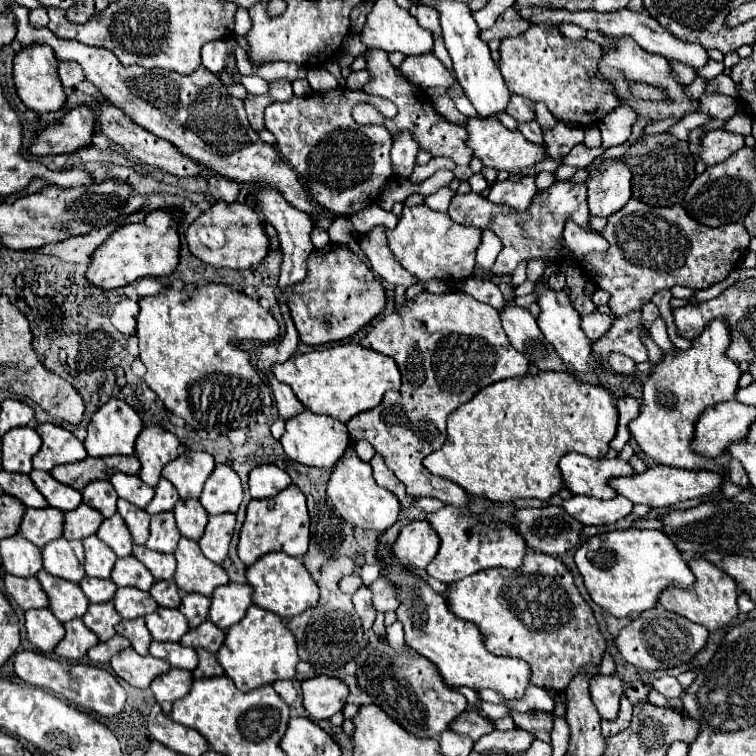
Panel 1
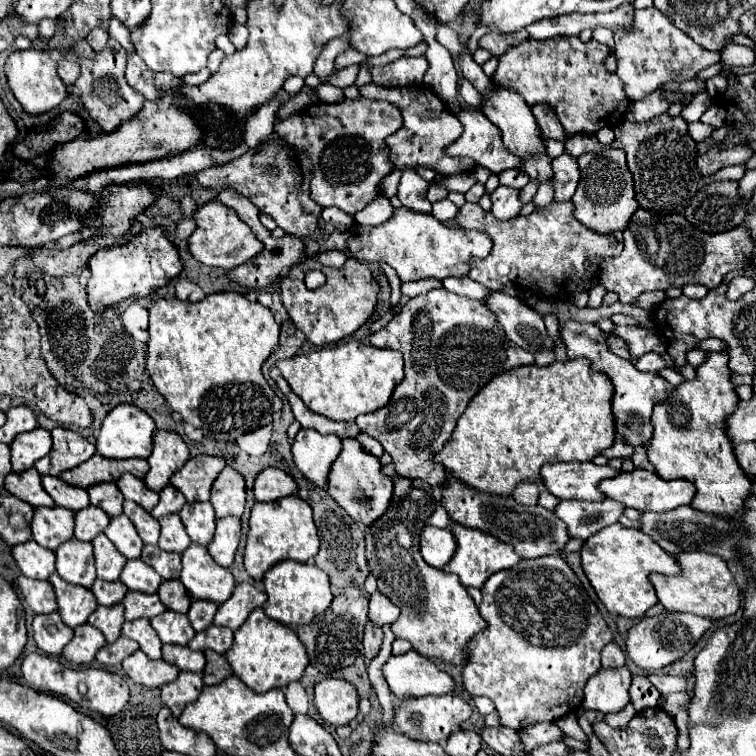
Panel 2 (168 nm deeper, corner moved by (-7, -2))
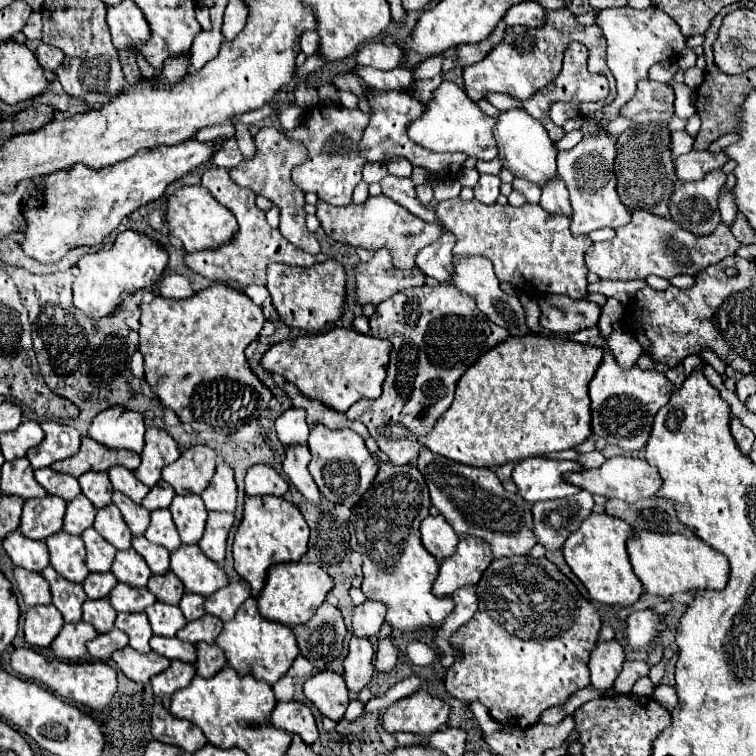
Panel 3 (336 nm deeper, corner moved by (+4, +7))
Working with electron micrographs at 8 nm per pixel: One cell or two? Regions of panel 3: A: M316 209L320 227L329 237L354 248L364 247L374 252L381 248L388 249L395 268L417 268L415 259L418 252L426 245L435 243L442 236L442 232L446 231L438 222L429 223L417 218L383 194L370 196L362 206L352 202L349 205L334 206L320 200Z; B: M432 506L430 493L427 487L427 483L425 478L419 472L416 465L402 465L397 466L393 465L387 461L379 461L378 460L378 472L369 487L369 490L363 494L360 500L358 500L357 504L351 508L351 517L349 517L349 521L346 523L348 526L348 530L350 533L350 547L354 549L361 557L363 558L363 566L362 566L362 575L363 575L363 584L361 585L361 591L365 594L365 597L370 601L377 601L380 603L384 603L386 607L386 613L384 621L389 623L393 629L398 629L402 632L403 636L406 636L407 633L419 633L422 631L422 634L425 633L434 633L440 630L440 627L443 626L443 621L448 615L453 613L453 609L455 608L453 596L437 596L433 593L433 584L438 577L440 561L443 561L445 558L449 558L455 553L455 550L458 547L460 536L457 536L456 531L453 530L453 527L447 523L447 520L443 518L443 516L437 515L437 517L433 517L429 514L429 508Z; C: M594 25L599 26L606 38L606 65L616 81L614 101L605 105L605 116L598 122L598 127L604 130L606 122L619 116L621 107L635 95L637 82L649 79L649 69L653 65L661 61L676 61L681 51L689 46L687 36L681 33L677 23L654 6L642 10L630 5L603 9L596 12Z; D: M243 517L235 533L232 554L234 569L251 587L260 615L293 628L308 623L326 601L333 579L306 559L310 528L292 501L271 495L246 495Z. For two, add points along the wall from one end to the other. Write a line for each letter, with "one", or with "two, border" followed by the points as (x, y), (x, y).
A: one
B: two, border (429, 515), (419, 525), (419, 538), (422, 546), (439, 562)
C: one
D: two, border (304, 559), (273, 564), (266, 571), (264, 582), (256, 598)

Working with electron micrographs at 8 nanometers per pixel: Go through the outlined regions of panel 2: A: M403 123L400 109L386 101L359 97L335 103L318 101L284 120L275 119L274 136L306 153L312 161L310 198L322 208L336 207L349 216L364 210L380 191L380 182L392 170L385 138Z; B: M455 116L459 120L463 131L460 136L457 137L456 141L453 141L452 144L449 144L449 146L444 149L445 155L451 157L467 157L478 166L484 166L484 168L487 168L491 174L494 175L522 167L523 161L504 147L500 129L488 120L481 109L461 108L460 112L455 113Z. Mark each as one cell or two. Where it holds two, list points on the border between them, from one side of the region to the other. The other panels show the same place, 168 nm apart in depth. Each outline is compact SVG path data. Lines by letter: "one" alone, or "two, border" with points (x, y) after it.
A: one
B: one

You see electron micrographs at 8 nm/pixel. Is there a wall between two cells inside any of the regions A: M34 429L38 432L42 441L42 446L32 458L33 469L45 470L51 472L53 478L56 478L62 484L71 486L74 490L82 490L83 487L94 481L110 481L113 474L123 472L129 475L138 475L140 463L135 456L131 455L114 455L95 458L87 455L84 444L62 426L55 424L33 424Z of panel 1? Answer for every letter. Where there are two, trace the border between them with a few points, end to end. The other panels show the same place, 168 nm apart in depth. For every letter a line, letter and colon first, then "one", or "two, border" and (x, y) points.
A: two, border (87, 455), (83, 459), (70, 463), (60, 463), (49, 470)

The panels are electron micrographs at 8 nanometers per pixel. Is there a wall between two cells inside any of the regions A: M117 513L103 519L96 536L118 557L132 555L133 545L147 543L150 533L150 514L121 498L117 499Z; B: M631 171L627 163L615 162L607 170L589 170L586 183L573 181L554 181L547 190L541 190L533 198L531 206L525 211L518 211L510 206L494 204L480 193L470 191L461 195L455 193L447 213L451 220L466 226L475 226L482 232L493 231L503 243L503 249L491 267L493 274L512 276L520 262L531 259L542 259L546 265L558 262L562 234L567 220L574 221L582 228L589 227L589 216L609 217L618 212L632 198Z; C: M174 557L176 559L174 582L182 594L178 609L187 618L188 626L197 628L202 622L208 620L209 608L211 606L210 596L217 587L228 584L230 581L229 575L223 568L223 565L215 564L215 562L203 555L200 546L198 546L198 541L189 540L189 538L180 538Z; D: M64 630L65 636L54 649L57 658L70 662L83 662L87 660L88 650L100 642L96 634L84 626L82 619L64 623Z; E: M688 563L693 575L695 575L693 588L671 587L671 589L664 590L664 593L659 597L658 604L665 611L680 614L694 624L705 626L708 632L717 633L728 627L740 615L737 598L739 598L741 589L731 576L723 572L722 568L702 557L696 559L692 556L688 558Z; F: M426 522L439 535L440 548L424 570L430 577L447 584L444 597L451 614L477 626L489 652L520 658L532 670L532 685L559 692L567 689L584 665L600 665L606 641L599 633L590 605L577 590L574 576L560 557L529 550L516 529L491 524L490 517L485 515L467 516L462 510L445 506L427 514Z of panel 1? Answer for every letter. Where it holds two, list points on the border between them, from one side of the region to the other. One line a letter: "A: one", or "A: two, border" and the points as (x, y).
A: two, border (117, 513), (126, 525), (134, 544)
B: two, border (586, 183), (586, 201), (590, 213)
C: two, border (182, 594), (184, 592), (197, 592), (209, 597)
D: one
E: one
F: two, border (529, 550), (522, 563), (515, 569), (487, 567), (447, 584)

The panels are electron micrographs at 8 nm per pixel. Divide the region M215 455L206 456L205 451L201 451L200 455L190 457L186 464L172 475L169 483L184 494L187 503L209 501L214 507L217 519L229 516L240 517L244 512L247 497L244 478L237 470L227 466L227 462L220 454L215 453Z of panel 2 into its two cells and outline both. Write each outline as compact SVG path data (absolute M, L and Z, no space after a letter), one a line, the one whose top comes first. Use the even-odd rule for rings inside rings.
M201 451L172 475L169 483L184 494L187 503L206 502L211 498L212 485L227 465L220 454L215 455L206 456L205 451Z
M226 465L211 488L209 502L214 507L215 517L220 519L242 516L246 497L246 485L242 474Z

